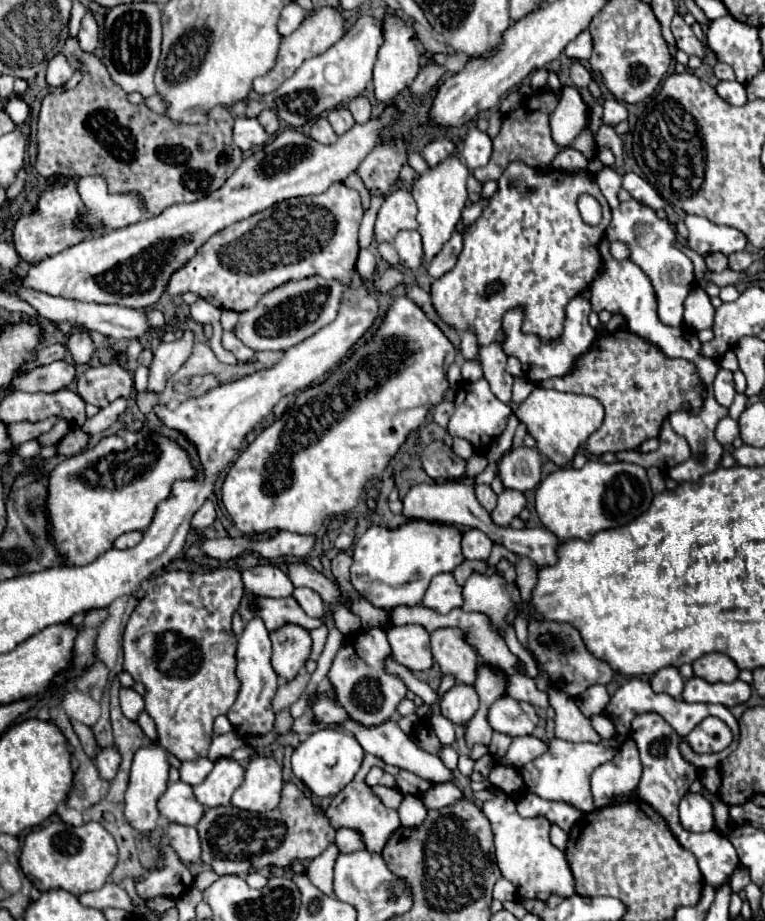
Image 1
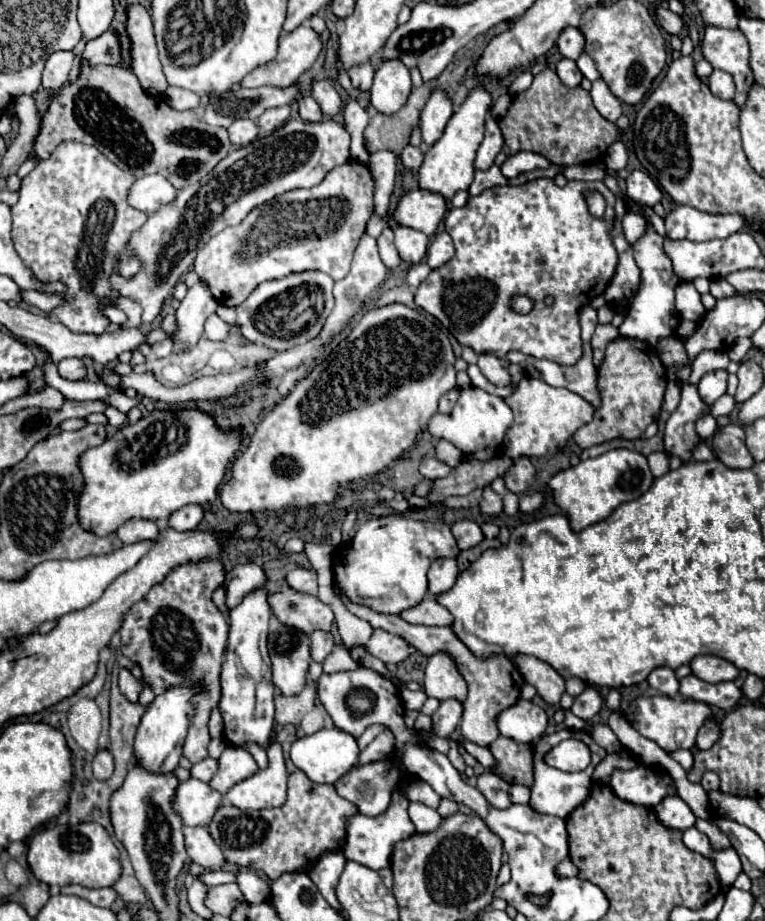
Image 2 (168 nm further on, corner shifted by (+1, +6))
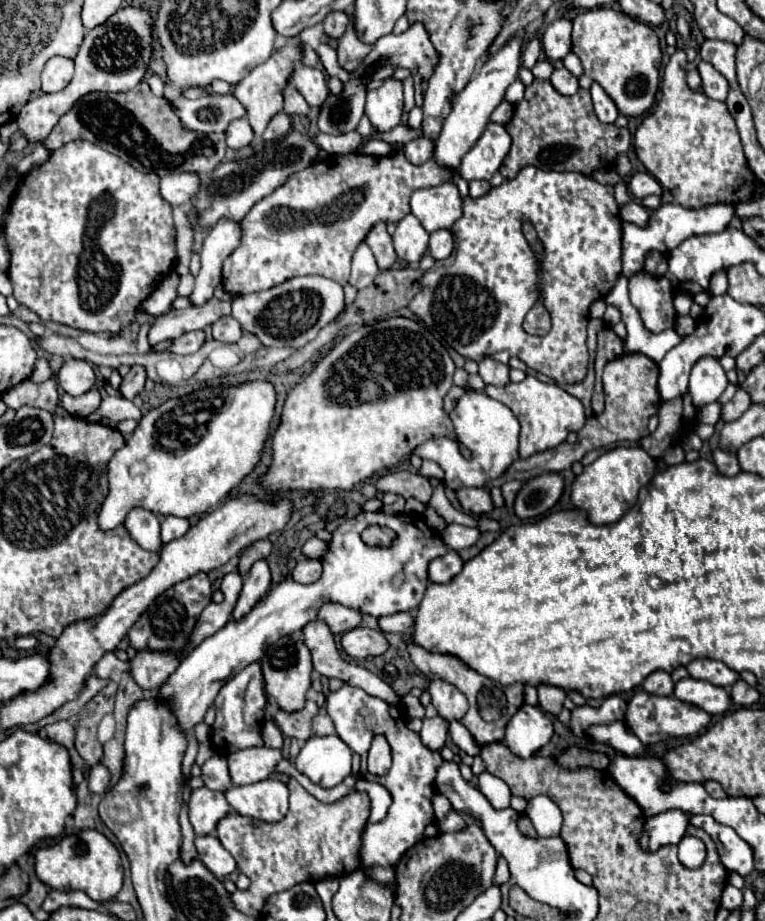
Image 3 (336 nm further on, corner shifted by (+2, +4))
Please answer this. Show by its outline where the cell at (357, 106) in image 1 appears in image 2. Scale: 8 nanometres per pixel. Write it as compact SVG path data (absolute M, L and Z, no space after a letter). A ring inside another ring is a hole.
M371 63L369 65L361 65L357 69L349 69L349 77L351 77L353 87L359 89L359 91L363 91L363 93L367 93L371 89L373 73L375 73L375 69L373 69Z

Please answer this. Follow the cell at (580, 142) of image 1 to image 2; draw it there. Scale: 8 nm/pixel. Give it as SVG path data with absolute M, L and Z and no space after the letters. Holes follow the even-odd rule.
M541 71L533 85L515 95L507 115L499 119L505 145L497 157L497 165L519 151L533 151L559 165L579 165L601 161L613 141L619 139L617 127L605 121L593 107L591 95L581 87L565 87L555 71Z

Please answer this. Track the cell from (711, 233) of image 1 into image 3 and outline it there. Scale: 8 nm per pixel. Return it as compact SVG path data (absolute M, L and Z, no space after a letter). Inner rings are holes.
M678 203L660 205L648 219L646 227L638 227L634 223L624 223L624 237L622 237L622 275L632 277L644 269L644 259L650 251L658 251L662 255L676 249L684 239L698 235L698 233L720 233L724 227L730 225L734 217L734 207L726 203L708 205L702 209L688 209Z

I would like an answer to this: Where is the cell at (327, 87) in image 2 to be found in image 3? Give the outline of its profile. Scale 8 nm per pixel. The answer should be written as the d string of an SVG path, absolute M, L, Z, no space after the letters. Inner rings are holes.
M298 65L292 71L288 83L294 85L298 89L298 93L314 107L320 107L330 93L328 85L326 85L326 75L320 69L306 67L306 65Z

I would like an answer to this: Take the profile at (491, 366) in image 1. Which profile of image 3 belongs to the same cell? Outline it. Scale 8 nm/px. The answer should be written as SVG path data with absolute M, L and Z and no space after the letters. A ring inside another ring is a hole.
M486 357L486 359L480 361L478 367L480 367L480 377L484 379L486 385L504 387L506 383L510 383L510 379L508 379L508 369L510 369L510 367L508 367L508 365L498 363L498 361Z

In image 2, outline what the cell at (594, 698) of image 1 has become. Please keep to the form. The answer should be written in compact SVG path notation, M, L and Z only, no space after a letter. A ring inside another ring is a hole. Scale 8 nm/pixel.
M587 685L585 691L579 697L575 697L575 703L573 703L571 711L577 717L581 717L583 721L589 721L593 715L597 715L601 711L603 705L605 705L605 699L599 695L599 691L595 687Z

